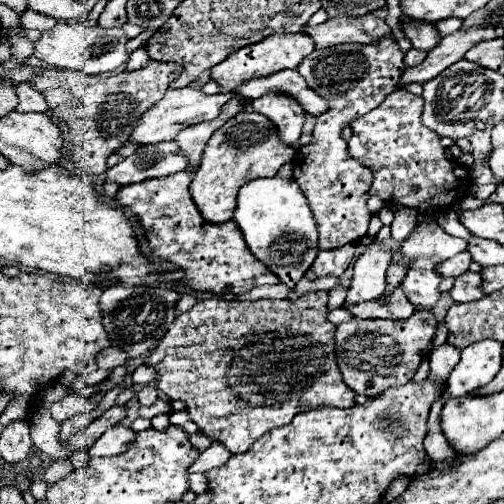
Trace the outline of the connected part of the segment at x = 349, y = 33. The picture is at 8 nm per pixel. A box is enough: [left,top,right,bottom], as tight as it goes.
[303,15,391,49]

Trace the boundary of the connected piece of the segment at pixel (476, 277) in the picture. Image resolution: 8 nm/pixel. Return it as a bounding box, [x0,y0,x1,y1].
[449,273,483,303]

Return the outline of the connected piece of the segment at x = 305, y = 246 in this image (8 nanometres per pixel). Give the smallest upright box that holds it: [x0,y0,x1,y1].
[233,179,319,289]

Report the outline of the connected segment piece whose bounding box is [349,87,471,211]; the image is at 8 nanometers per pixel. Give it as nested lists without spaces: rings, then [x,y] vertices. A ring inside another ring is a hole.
[[[403,87],[395,89],[377,109],[351,121],[353,137],[349,139],[349,155],[373,171],[371,195],[379,195],[387,203],[415,207],[417,211],[439,209],[445,205],[453,207],[471,185],[469,171],[445,157],[441,137],[421,123],[421,111],[421,97]],[[447,191],[451,191],[451,203],[441,201]]]

